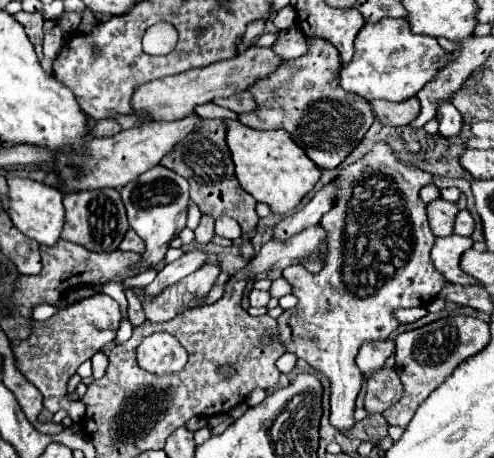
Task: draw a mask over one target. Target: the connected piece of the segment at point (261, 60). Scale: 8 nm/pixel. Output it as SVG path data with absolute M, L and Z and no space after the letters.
M254 45L232 59L142 85L136 89L136 93L134 93L136 97L132 97L132 105L136 111L148 111L152 115L152 121L176 121L180 117L188 117L188 113L194 113L196 105L210 103L218 97L232 97L234 93L246 91L256 81L272 75L282 65L282 61L284 59L280 55L276 55L270 47Z

